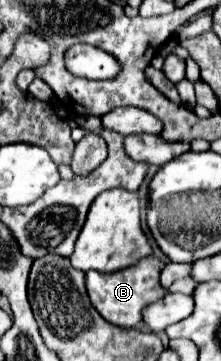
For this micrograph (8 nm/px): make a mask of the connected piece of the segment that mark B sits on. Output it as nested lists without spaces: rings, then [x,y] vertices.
[[[148,256],[142,258],[136,266],[112,274],[102,274],[96,270],[86,272],[86,290],[92,306],[104,320],[122,328],[136,328],[142,322],[142,310],[166,294],[158,278],[160,278],[160,260],[156,256]]]

